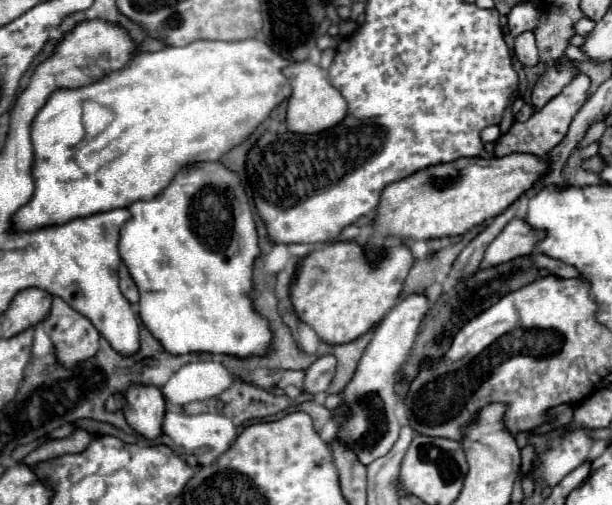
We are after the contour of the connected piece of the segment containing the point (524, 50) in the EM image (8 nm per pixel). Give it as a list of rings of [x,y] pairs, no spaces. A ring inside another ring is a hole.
[[[526,31],[516,37],[516,59],[526,67],[534,67],[538,63],[538,47],[534,43],[532,31]]]

